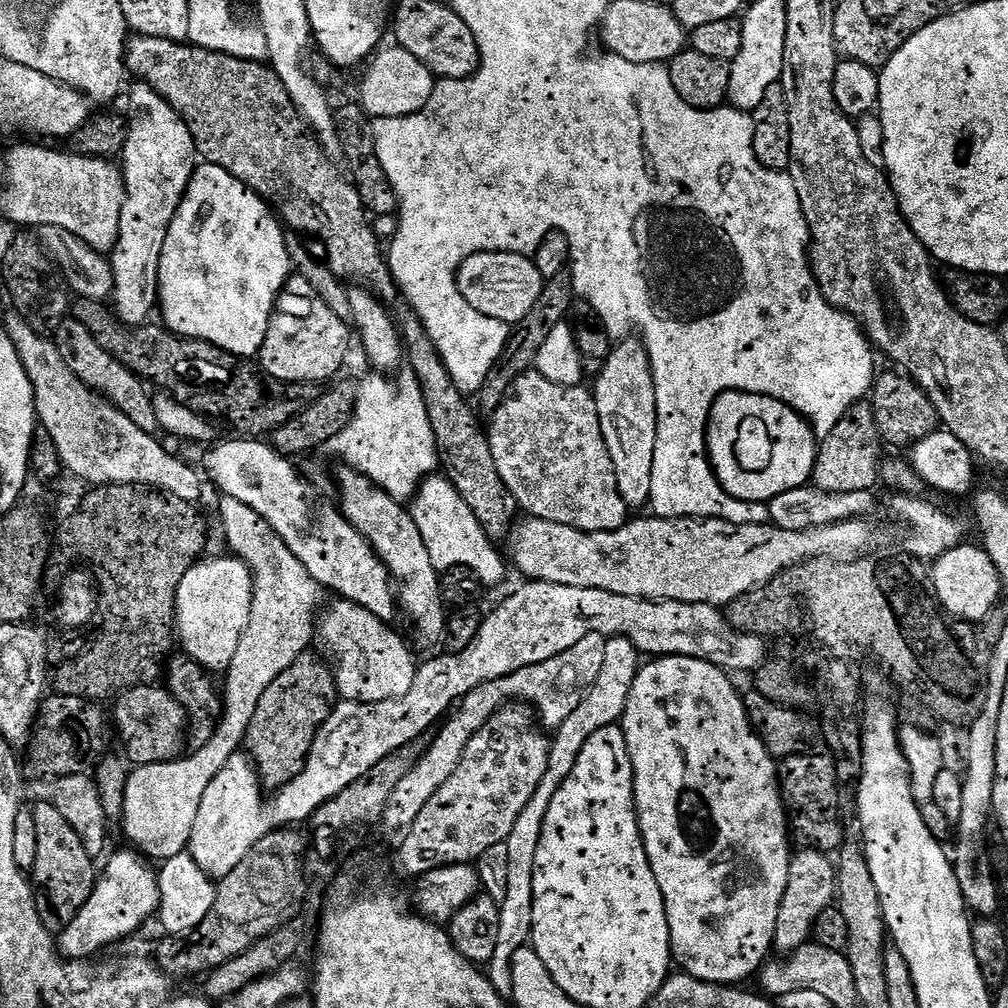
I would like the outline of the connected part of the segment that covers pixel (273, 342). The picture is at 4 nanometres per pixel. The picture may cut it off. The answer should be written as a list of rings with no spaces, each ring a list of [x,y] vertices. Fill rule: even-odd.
[[[299,274],[289,275],[284,289],[276,298],[268,333],[258,353],[259,367],[266,374],[286,382],[320,384],[331,381],[348,352],[348,332],[350,336],[346,321],[338,318],[338,314],[334,314],[318,294],[314,294],[314,286],[310,286],[306,278]]]

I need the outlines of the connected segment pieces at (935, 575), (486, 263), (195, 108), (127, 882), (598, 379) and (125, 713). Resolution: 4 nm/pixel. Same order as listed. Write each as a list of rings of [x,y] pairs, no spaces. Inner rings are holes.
[[[961,542],[957,548],[937,556],[930,568],[932,585],[939,607],[957,621],[981,622],[1001,603],[1002,589],[998,572],[983,547]]]
[[[476,252],[456,269],[456,285],[462,298],[466,298],[466,302],[478,310],[478,314],[486,314],[486,318],[498,318],[498,322],[509,326],[520,324],[522,318],[530,314],[534,302],[538,302],[542,294],[544,282],[544,275],[538,270],[535,259],[522,252]]]
[[[133,35],[124,48],[124,67],[131,75],[132,72],[136,75],[137,81],[148,84],[163,100],[170,102],[170,106],[186,122],[197,153],[207,163],[222,166],[222,170],[234,174],[238,182],[257,192],[279,213],[291,231],[305,237],[317,236],[324,243],[323,255],[334,275],[348,282],[357,282],[375,293],[381,301],[397,299],[398,289],[389,261],[385,253],[384,256],[380,253],[380,244],[372,229],[373,221],[355,184],[332,165],[328,157],[331,155],[316,139],[307,120],[294,106],[286,86],[282,86],[282,78],[278,78],[271,66],[259,60],[234,58],[230,54],[211,52],[184,42]]]
[[[127,851],[116,852],[109,858],[108,865],[102,868],[102,875],[92,885],[91,892],[75,909],[71,917],[73,920],[58,936],[61,956],[70,960],[89,961],[96,958],[92,956],[98,955],[103,948],[134,935],[151,916],[153,919],[157,915],[160,906],[157,869],[141,853]]]
[[[624,338],[613,347],[602,370],[594,377],[594,395],[598,406],[598,422],[602,426],[602,438],[606,438],[606,450],[610,450],[610,462],[614,462],[614,478],[618,478],[618,494],[629,510],[636,510],[650,501],[650,474],[654,470],[654,446],[658,438],[658,410],[652,367],[644,341]]]
[[[139,684],[137,688],[131,688],[129,692],[121,692],[115,697],[114,705],[116,709],[111,709],[110,716],[114,721],[114,732],[124,743],[123,755],[127,763],[132,766],[142,764],[165,764],[168,760],[177,759],[181,755],[180,747],[185,747],[186,733],[188,730],[188,716],[184,713],[184,708],[172,697],[167,687],[156,684]]]

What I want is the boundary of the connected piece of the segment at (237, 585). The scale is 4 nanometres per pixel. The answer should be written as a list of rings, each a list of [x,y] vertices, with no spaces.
[[[224,554],[221,560],[201,559],[193,564],[182,578],[182,586],[178,586],[176,595],[176,634],[183,655],[197,660],[213,674],[227,673],[230,662],[234,662],[234,654],[238,650],[238,642],[242,642],[242,634],[246,630],[246,622],[250,622],[250,606],[252,605],[252,572],[243,560],[231,554]]]

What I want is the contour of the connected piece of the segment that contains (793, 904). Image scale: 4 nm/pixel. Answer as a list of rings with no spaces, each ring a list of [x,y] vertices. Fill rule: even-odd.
[[[800,850],[791,857],[788,865],[786,894],[782,894],[782,906],[778,906],[778,922],[774,948],[777,953],[791,954],[809,943],[812,927],[820,912],[833,907],[836,899],[837,865],[827,855],[815,850]]]

